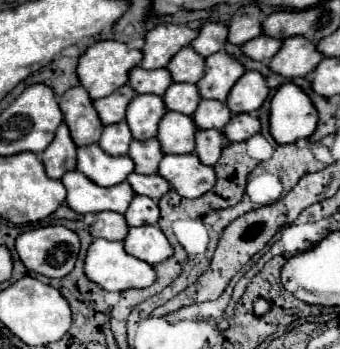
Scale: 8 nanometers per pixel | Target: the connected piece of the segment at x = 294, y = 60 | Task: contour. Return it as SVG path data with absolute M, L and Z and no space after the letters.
M302 36L286 38L280 52L270 60L270 68L286 78L306 76L322 60L322 54L318 54L318 50L314 50L314 46L318 46L318 44L310 42L308 38L302 38Z

